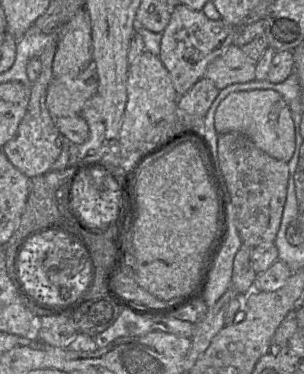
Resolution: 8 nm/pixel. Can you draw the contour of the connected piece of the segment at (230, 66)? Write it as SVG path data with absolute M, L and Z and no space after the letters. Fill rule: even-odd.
M232 44L208 65L204 78L211 80L219 90L232 84L247 83L256 80L256 62Z

